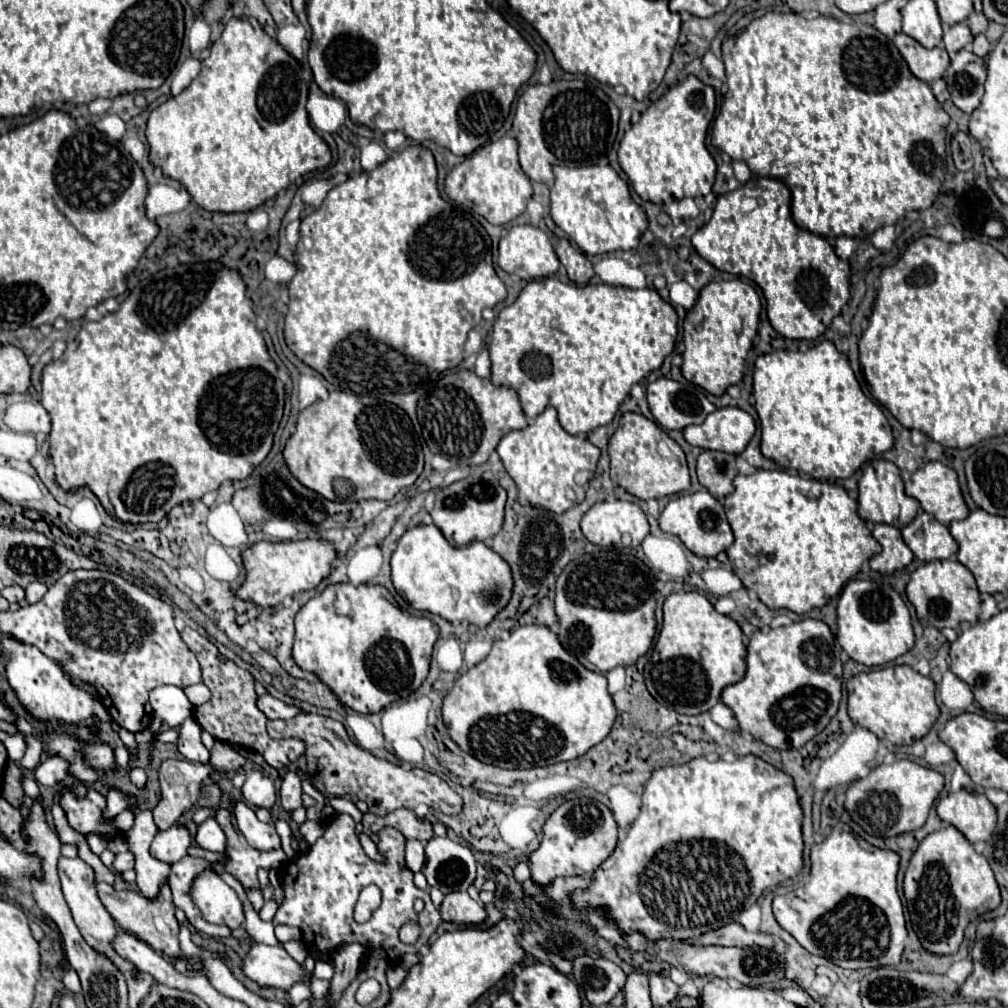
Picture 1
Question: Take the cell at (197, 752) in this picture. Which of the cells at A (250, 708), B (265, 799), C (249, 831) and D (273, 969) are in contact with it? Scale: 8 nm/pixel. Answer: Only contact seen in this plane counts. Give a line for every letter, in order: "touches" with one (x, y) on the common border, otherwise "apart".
A: touches (197, 722)
B: apart
C: apart
D: apart

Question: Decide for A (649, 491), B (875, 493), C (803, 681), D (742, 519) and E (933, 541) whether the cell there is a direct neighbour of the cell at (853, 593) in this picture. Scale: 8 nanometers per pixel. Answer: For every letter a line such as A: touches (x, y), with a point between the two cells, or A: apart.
A: apart
B: apart
C: touches (836, 643)
D: touches (844, 586)
E: apart

